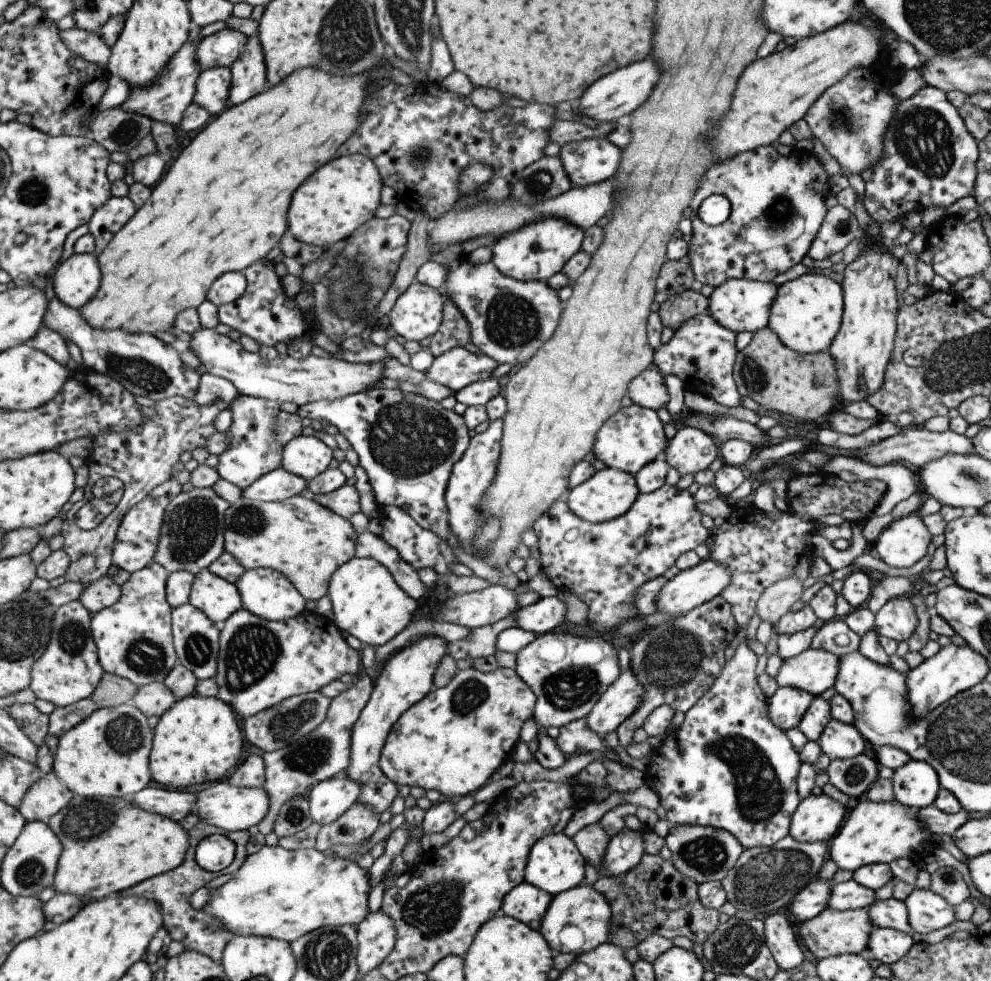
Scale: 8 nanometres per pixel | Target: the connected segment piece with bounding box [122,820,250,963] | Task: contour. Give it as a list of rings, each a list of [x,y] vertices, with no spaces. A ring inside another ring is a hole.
[[[200,820],[189,832],[190,834],[190,848],[186,855],[186,860],[179,866],[175,868],[175,871],[167,872],[166,874],[155,876],[150,880],[145,880],[138,887],[133,887],[122,894],[125,896],[144,896],[149,898],[149,900],[158,901],[162,905],[163,913],[165,914],[166,924],[164,926],[164,931],[167,931],[170,938],[173,941],[178,941],[183,943],[186,950],[195,950],[199,953],[209,956],[213,961],[222,963],[223,954],[226,951],[227,944],[231,943],[231,940],[236,938],[235,934],[227,928],[223,928],[222,924],[216,918],[213,918],[211,914],[203,912],[202,910],[197,911],[193,906],[191,906],[191,896],[203,888],[205,884],[209,884],[211,880],[215,880],[218,876],[225,874],[234,874],[239,871],[239,868],[243,867],[247,861],[247,844],[249,844],[249,830],[243,831],[227,831],[223,828],[217,828],[207,822]],[[221,834],[231,838],[235,842],[236,846],[236,858],[235,862],[231,864],[228,868],[225,868],[222,872],[210,872],[202,868],[197,863],[196,851],[199,844],[208,838],[209,836]]]

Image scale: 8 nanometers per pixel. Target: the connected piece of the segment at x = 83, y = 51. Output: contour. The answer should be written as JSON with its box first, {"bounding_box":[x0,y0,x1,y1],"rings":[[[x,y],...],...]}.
{"bounding_box":[59,25,112,67],"rings":[[[69,25],[68,29],[61,30],[59,34],[69,50],[73,50],[75,54],[79,54],[91,64],[108,67],[112,49],[101,33],[87,32],[87,30],[80,30],[74,25]]]}

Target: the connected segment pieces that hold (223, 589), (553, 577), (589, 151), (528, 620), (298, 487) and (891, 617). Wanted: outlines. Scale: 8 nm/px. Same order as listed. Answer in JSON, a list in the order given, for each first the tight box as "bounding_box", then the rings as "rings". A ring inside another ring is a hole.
[{"bounding_box":[190,569,244,624],"rings":[[[204,569],[195,575],[190,604],[205,612],[215,624],[225,624],[244,608],[238,586]]]},{"bounding_box":[531,483,712,632],"rings":[[[664,483],[651,493],[639,493],[635,503],[618,518],[603,523],[585,522],[569,512],[564,499],[559,499],[547,512],[535,518],[531,529],[537,537],[540,572],[557,590],[566,590],[572,596],[587,604],[587,625],[597,632],[610,632],[623,625],[627,618],[636,614],[633,596],[643,582],[662,576],[670,566],[675,565],[677,558],[705,542],[712,530],[701,526],[701,514],[695,508],[693,496],[687,490]]]},{"bounding_box":[558,138,621,188],"rings":[[[589,138],[562,145],[558,158],[569,183],[581,188],[611,179],[621,150],[607,138]]]},{"bounding_box":[517,596,565,635],"rings":[[[557,596],[540,598],[531,606],[518,608],[517,627],[543,635],[552,632],[565,621],[565,602]]]},{"bounding_box":[243,467,308,502],"rings":[[[282,467],[245,488],[243,498],[261,502],[288,500],[293,496],[302,495],[308,484],[305,478],[296,476]]]},{"bounding_box":[874,597,916,643],"rings":[[[908,597],[891,598],[887,600],[874,615],[874,632],[895,643],[907,641],[916,626],[913,606]]]}]

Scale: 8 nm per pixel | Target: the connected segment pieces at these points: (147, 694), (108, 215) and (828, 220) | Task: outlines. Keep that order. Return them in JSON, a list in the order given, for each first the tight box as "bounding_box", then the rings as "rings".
[{"bounding_box":[132,682,178,717],"rings":[[[161,682],[139,687],[132,704],[147,714],[161,717],[178,702],[177,696]]]},{"bounding_box":[90,196,137,256],"rings":[[[129,196],[112,197],[107,204],[103,204],[98,212],[95,212],[90,227],[90,234],[96,239],[95,255],[101,256],[111,240],[115,238],[117,232],[120,232],[131,218],[137,214],[137,206]]]},{"bounding_box":[807,204,863,261],"rings":[[[837,204],[825,212],[807,256],[812,261],[828,259],[862,233],[863,230],[858,226],[852,212]]]}]

